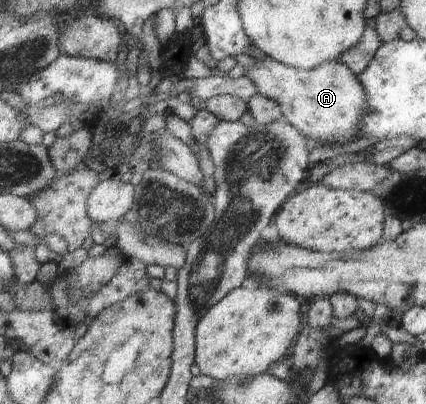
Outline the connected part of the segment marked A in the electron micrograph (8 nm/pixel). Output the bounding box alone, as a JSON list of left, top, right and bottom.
[244,54,368,145]

